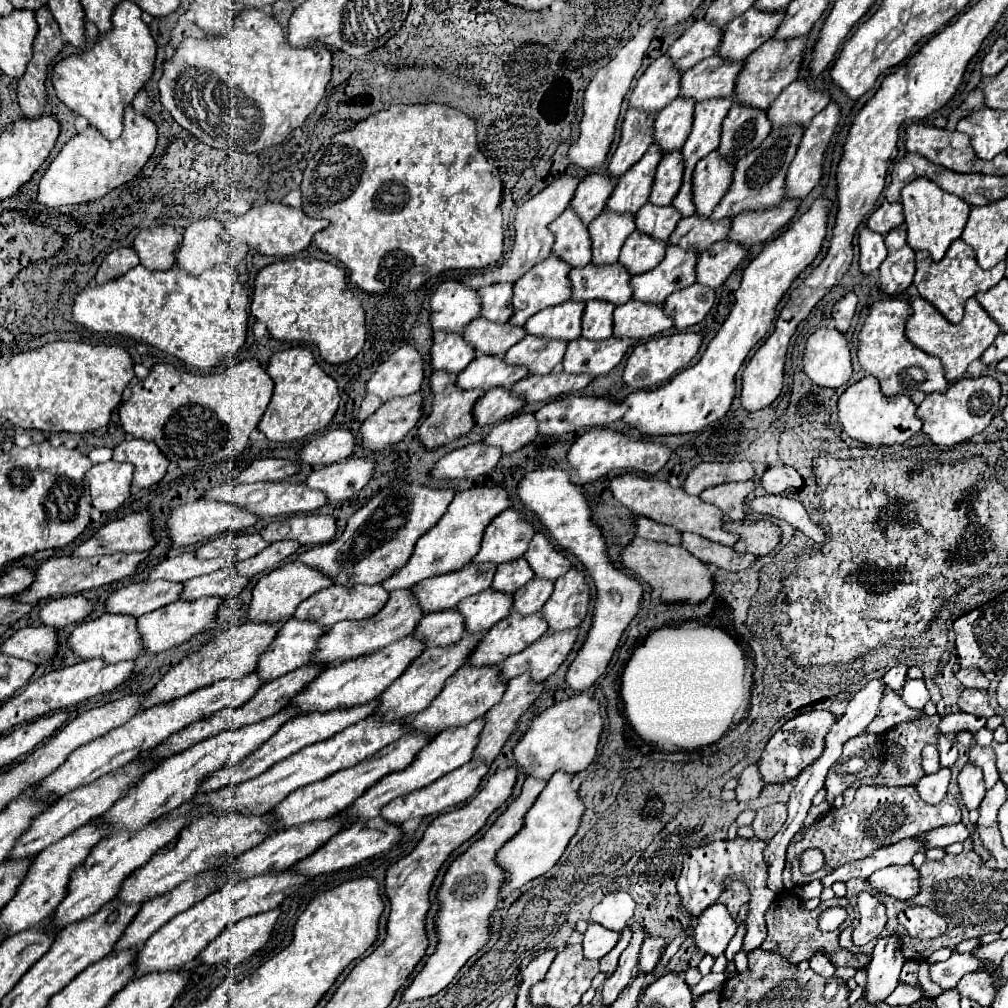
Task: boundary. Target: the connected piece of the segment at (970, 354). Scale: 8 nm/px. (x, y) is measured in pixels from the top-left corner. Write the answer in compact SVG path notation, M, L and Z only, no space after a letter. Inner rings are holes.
M915 296L911 300L911 310L913 310L913 314L905 322L905 336L913 346L921 348L923 352L927 352L931 356L937 356L943 362L947 382L959 380L967 372L967 366L973 360L977 360L983 354L983 350L987 350L989 344L999 334L997 324L993 322L993 318L989 318L989 314L979 306L979 302L975 298L969 298L965 302L965 316L963 316L963 320L959 324L951 324L949 320L945 320L921 296Z

